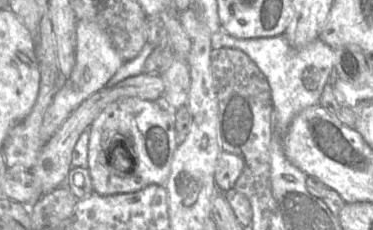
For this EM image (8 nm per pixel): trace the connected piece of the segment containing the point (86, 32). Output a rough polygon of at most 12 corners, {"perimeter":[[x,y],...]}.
{"perimeter":[[78,20],[76,61],[44,114],[47,142],[124,63],[108,34]]}

